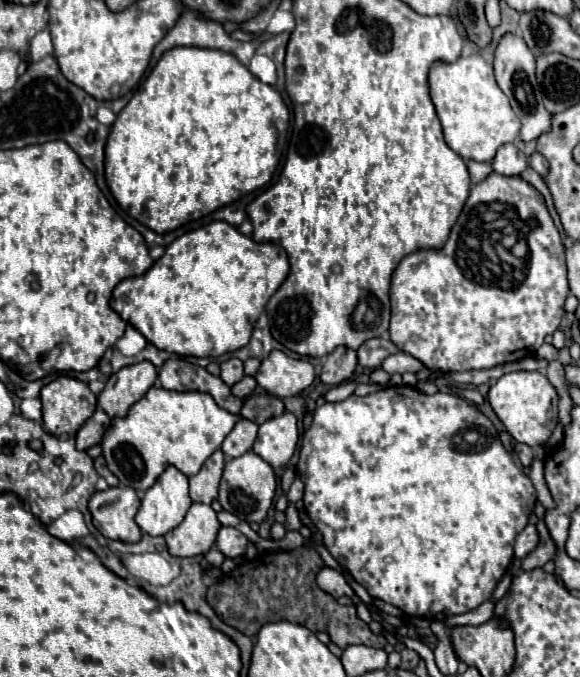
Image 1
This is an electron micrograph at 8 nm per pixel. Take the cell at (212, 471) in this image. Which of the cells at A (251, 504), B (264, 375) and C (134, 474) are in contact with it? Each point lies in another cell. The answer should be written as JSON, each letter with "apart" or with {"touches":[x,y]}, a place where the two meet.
{"A":{"touches":[221,478]},"B":"apart","C":{"touches":[204,461]}}

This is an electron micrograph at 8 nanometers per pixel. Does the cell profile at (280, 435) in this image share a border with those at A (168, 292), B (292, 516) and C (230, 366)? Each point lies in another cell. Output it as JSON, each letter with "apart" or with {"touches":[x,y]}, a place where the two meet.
{"A":"apart","B":"apart","C":"apart"}

